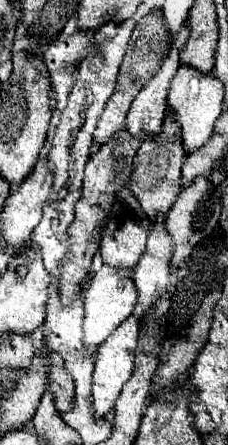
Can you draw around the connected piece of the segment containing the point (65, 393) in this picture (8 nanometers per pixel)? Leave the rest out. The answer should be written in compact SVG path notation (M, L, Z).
M57 353L49 355L47 385L49 385L47 389L53 393L57 411L69 411L73 403L73 379L67 375L63 367L63 359Z

